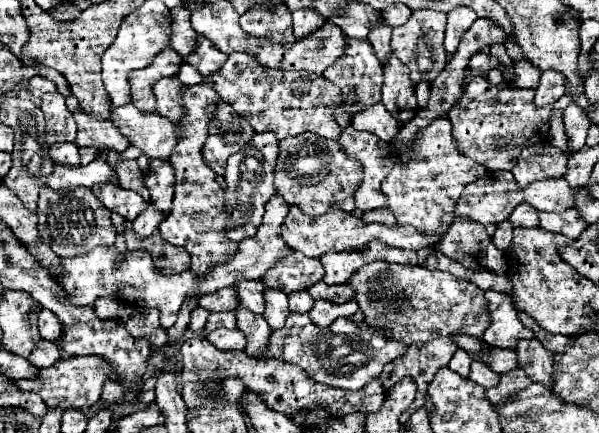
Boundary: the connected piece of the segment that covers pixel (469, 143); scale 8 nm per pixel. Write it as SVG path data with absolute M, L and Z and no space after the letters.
M473 76L461 98L449 110L453 124L453 138L463 154L481 162L487 170L511 170L517 162L521 148L545 142L549 136L549 124L553 106L535 106L533 90L515 88L509 84L491 84L485 76Z

